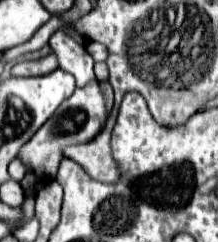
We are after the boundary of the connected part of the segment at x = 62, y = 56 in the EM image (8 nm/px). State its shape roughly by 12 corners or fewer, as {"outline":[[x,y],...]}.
{"outline":[[56,31],[48,43],[60,69],[78,87],[94,79],[94,61],[70,35]]}

